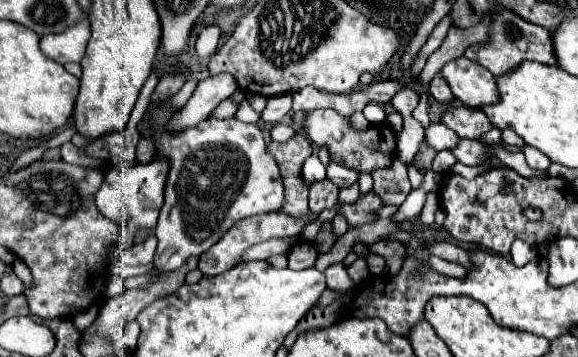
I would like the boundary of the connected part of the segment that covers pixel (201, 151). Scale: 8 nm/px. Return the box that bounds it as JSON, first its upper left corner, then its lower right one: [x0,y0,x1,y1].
[154,113,284,271]

